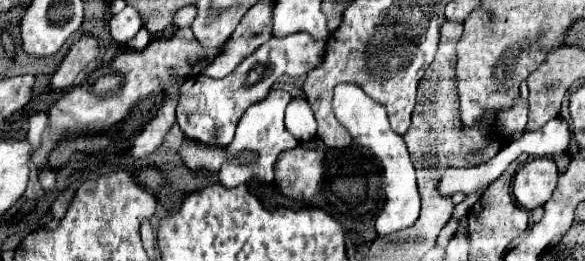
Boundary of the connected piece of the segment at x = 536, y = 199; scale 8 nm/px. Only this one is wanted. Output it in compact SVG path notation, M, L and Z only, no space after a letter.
M538 157L520 167L518 175L514 177L512 191L516 201L524 209L532 211L534 207L544 205L552 197L556 181L558 181L556 163L548 157Z

